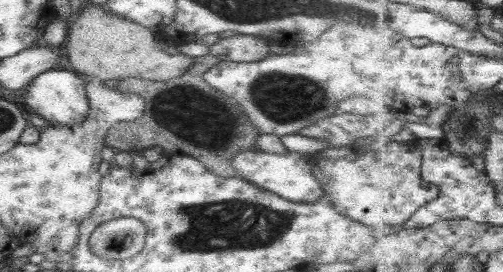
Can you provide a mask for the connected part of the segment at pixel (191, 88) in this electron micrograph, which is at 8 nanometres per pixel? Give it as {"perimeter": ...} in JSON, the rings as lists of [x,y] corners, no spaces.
{"perimeter":[[[209,53],[200,57],[194,57],[192,65],[178,77],[157,82],[140,78],[122,78],[119,80],[116,89],[125,94],[136,94],[145,103],[143,116],[129,122],[118,122],[111,125],[103,137],[103,145],[110,147],[114,152],[130,152],[131,150],[143,151],[146,148],[162,147],[162,155],[177,156],[183,155],[196,159],[209,173],[216,176],[236,177],[242,179],[232,168],[232,156],[237,151],[259,151],[255,145],[255,138],[260,134],[257,129],[246,119],[239,105],[232,99],[222,95],[219,91],[206,85],[203,80],[203,73],[215,63],[217,57]]]}

